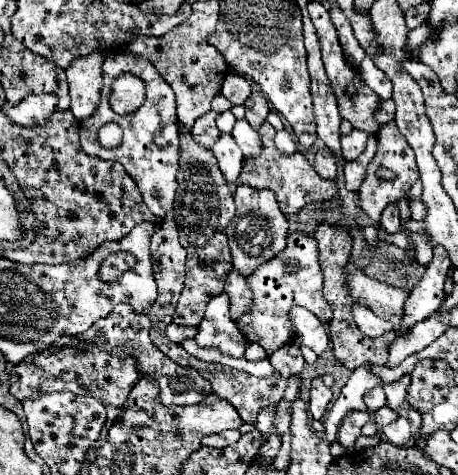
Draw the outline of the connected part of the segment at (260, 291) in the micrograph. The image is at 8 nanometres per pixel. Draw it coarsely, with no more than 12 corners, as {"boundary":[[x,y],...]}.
{"boundary":[[290,234],[246,280],[254,306],[238,328],[268,354],[296,336],[292,306],[324,326],[318,246]]}

